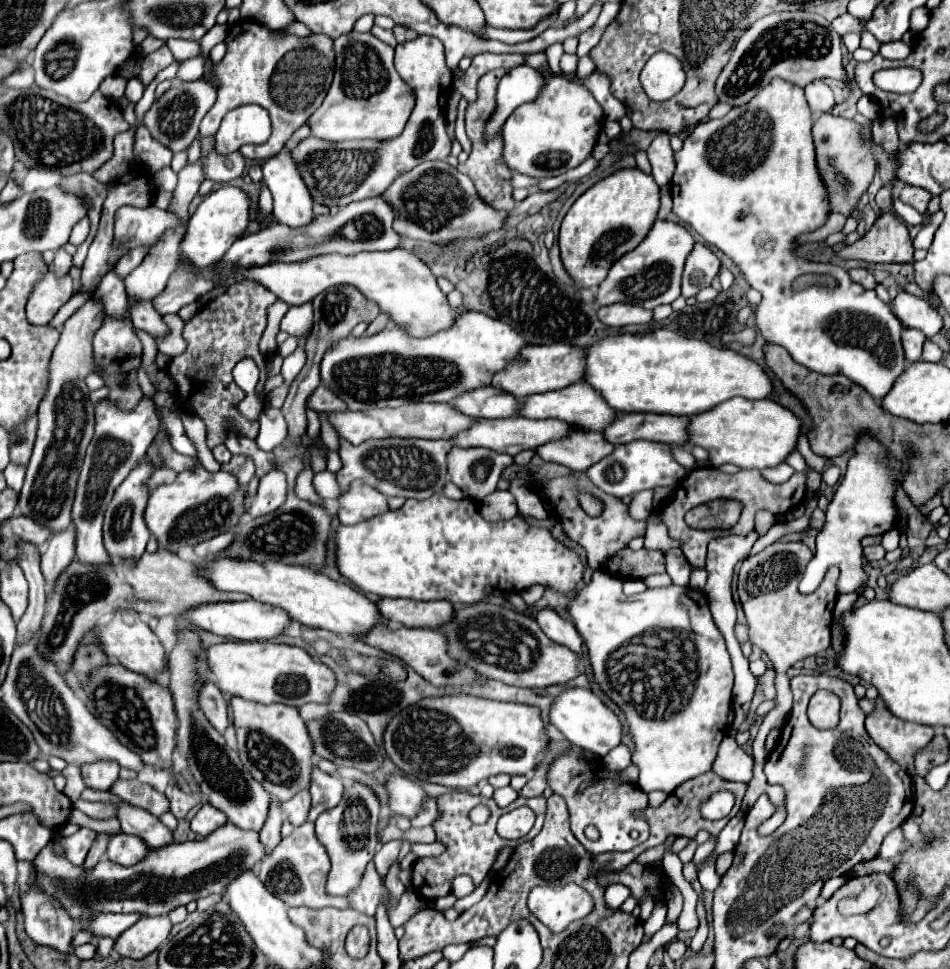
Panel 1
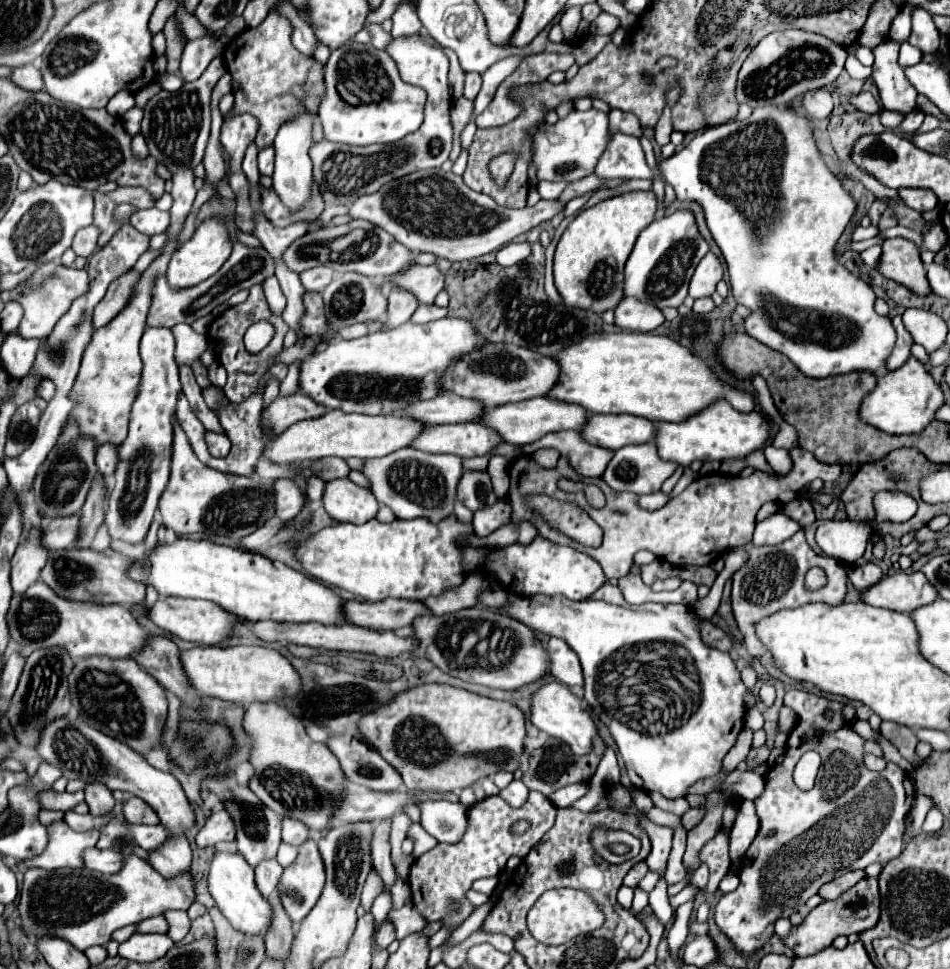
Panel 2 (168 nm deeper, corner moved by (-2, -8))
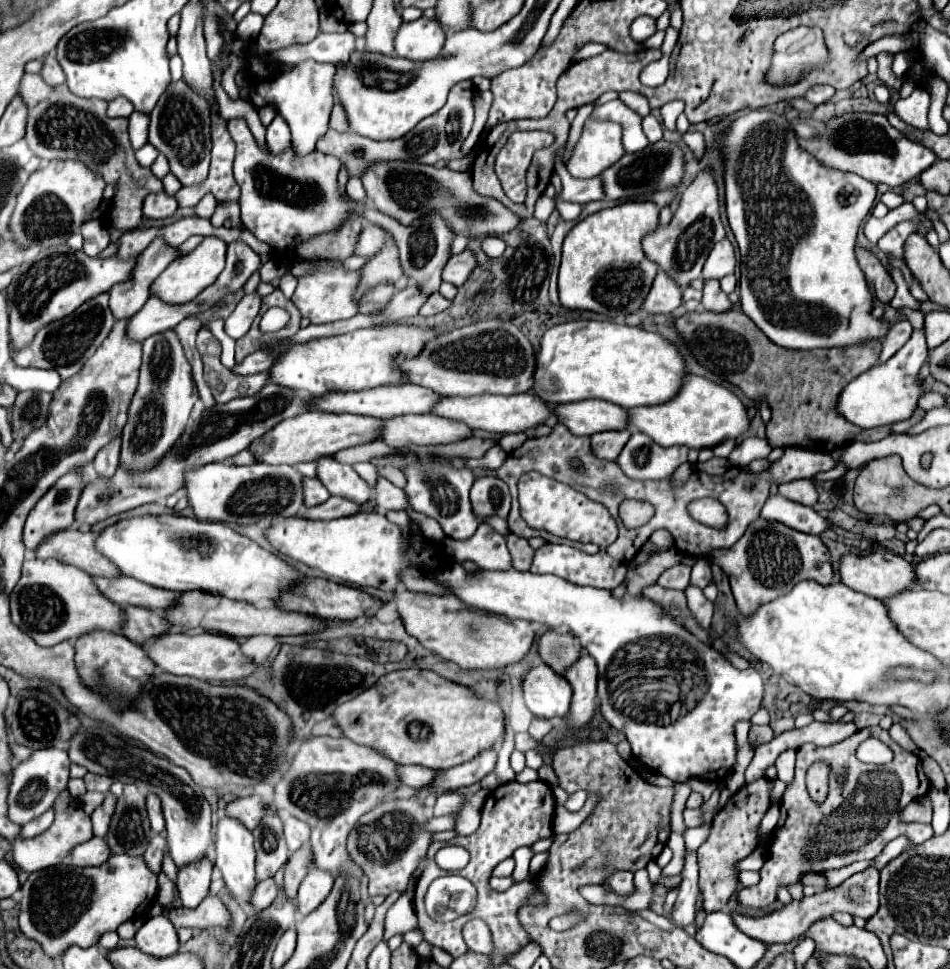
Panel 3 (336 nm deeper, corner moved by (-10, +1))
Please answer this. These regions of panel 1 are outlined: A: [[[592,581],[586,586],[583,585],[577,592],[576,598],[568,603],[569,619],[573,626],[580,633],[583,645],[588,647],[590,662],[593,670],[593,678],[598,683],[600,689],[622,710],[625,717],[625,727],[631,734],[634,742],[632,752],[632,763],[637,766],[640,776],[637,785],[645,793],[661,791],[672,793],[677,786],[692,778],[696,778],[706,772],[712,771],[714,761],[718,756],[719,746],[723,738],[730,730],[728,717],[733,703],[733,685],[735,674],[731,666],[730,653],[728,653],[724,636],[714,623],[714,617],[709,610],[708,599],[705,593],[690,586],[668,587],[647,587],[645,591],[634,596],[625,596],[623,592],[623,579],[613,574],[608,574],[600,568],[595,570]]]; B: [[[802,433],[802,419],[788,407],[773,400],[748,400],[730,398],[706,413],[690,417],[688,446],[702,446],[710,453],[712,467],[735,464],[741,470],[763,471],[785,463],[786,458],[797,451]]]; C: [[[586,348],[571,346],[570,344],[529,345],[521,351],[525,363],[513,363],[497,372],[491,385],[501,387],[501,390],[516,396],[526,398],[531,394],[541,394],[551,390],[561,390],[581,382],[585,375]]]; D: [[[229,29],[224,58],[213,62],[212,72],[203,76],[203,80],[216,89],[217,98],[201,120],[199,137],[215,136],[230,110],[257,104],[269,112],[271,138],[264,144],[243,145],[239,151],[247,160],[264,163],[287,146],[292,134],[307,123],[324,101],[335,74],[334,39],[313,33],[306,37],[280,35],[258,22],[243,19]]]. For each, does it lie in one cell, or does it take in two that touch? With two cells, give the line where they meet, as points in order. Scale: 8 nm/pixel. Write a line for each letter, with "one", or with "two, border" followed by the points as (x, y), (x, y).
A: one
B: one
C: one
D: one

